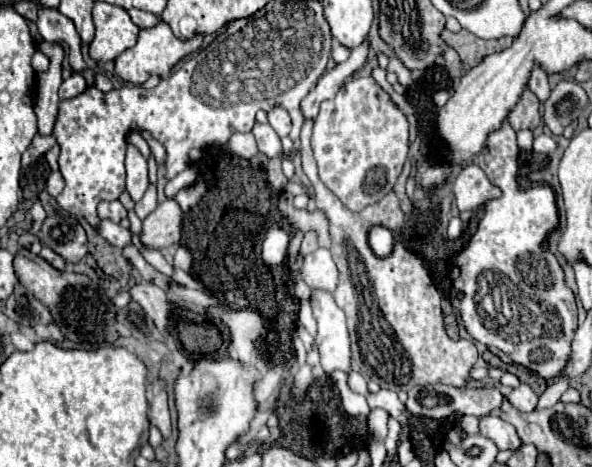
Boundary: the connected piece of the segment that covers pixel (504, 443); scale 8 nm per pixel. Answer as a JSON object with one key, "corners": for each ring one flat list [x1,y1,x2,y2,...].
{"corners":[[482,417,480,419,480,435,492,439,498,449,512,449,518,451,522,447,522,441,518,439,516,429,502,421,500,417]]}

